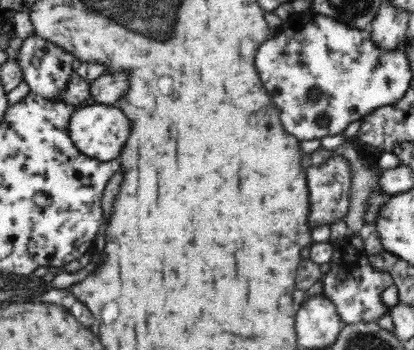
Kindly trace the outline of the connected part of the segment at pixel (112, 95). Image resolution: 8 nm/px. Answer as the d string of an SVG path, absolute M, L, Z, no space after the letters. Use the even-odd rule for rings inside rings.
M104 73L90 82L88 99L93 100L92 104L113 105L126 92L128 78L130 75L126 73Z

